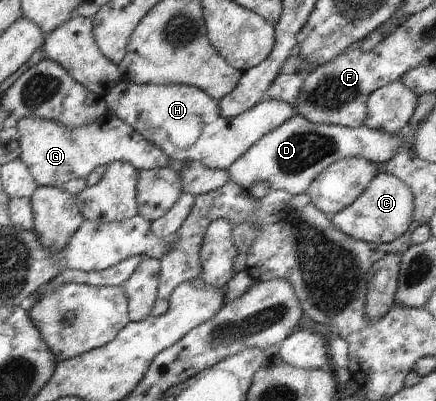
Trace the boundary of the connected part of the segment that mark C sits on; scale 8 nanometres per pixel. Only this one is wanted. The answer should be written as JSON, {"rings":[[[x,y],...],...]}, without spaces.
{"rings":[[[381,171],[355,202],[335,216],[329,216],[335,230],[341,230],[351,238],[372,244],[390,243],[406,232],[411,224],[414,210],[414,196],[405,182],[393,174]]]}

